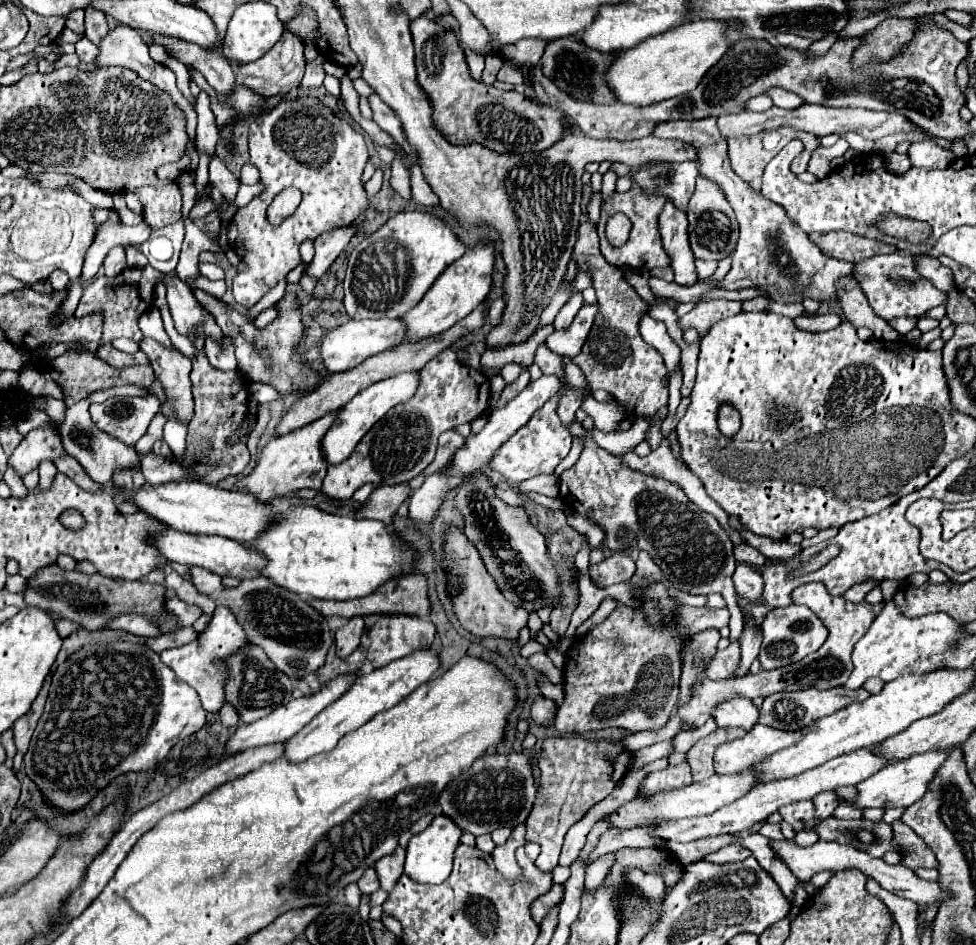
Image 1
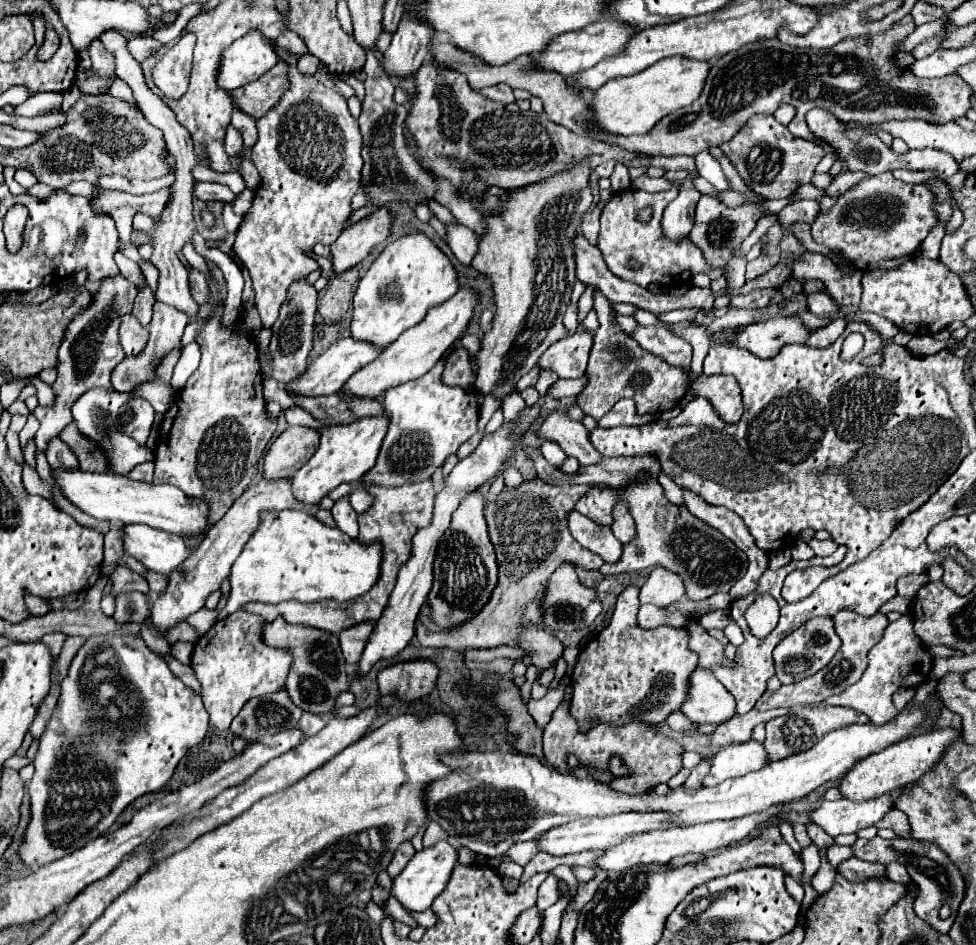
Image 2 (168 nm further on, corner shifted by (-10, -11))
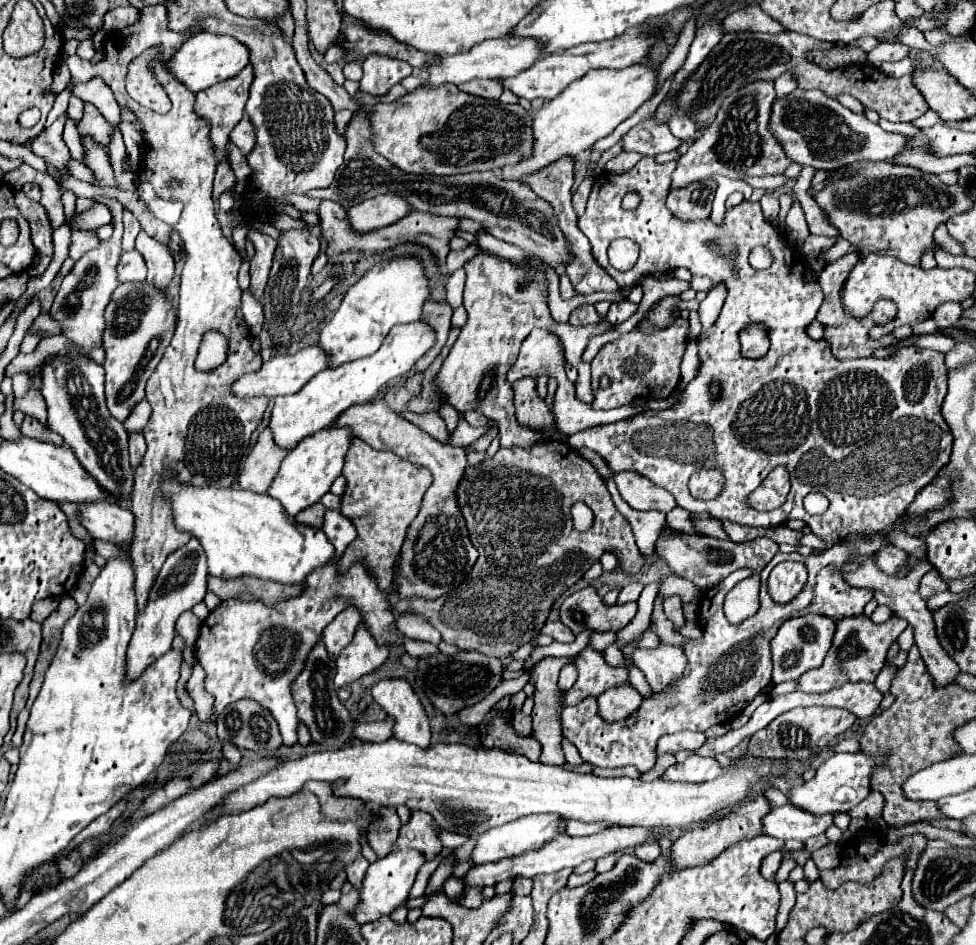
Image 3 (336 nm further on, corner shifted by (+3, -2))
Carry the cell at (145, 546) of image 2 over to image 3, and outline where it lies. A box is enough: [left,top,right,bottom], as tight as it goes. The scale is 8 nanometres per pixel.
[79,501,135,545]

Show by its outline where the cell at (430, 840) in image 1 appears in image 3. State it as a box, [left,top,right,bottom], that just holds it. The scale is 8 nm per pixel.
[351,849,425,925]

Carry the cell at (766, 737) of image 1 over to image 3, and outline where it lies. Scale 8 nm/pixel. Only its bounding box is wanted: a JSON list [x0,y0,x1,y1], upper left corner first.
[661,755,723,783]

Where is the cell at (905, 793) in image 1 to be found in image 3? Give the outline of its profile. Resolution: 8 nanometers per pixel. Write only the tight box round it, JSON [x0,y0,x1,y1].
[763,803,833,841]

